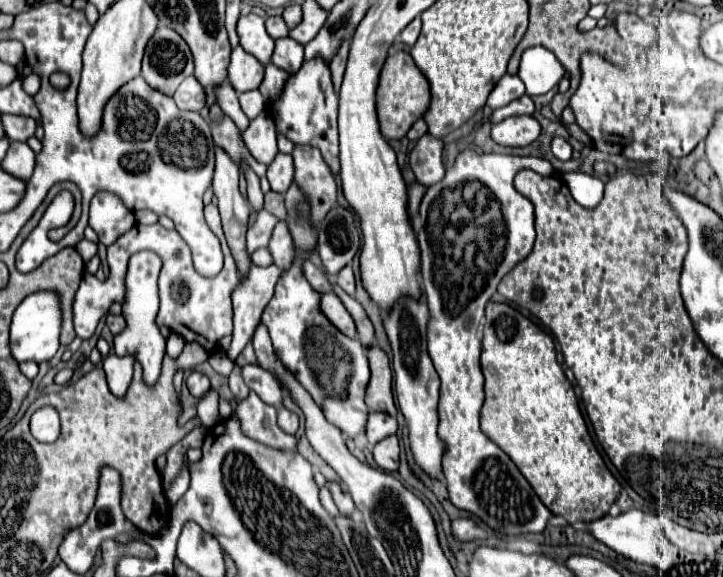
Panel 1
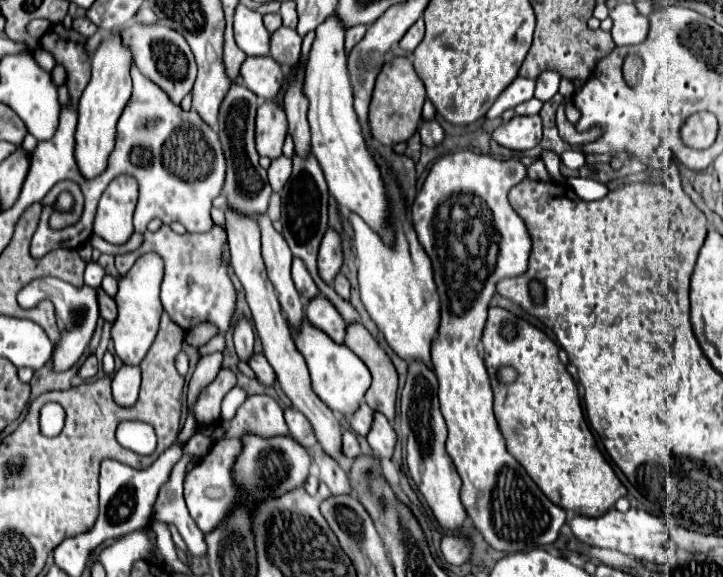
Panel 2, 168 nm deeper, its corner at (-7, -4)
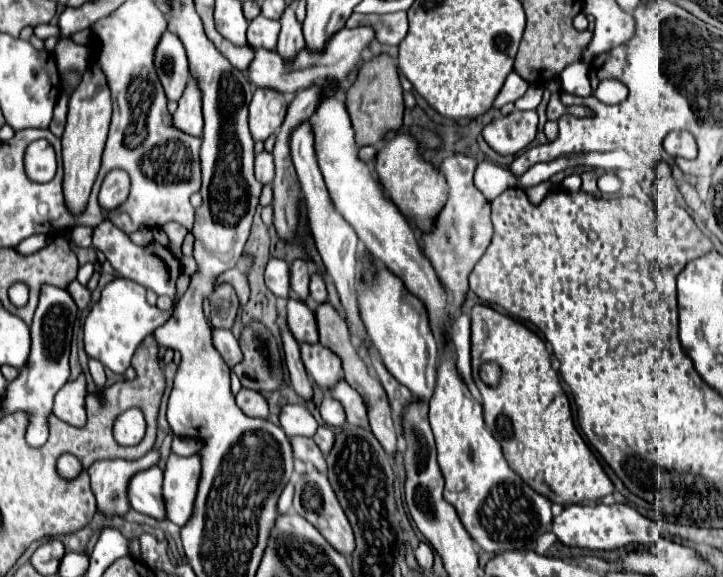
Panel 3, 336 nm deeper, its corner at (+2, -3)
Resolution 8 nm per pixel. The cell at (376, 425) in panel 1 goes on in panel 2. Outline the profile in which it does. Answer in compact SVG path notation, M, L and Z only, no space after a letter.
M362 403L360 409L348 419L350 425L352 425L352 429L354 429L358 435L364 435L364 437L366 437L368 429L372 429L372 413L374 413L374 411L372 411L366 403Z

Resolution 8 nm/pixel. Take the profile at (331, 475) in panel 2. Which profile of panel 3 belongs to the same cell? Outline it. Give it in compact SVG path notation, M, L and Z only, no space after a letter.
M293 436L289 438L291 446L293 446L293 456L303 460L305 464L317 468L319 472L325 472L327 464L325 464L325 458L321 454L321 450L317 448L317 444L313 442L313 438L303 438L303 436Z

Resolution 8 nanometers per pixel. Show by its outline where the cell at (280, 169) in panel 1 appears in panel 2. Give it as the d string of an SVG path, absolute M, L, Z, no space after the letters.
M282 155L276 161L272 161L272 165L268 169L268 179L270 179L272 189L274 191L280 191L286 185L290 173L292 173L292 161L288 157Z

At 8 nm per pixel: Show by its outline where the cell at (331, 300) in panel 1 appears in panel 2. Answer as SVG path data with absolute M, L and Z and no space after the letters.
M322 295L314 297L306 309L306 317L314 327L328 333L334 341L344 343L344 333L348 329L348 323L340 317L338 309L326 297Z

